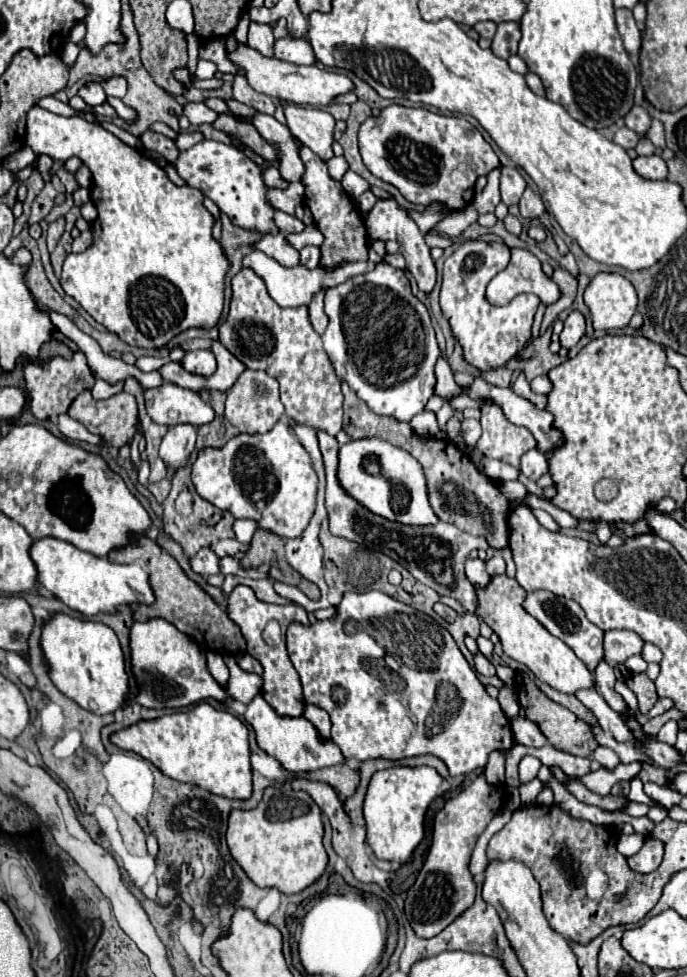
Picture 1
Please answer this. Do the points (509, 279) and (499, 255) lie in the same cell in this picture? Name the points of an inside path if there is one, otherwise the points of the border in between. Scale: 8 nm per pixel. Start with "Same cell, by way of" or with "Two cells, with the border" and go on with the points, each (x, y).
Two cells, with the border (511, 250), (510, 264), (490, 281), (485, 292), (486, 299), (492, 305), (506, 306), (520, 293), (533, 293), (541, 299), (541, 302)

